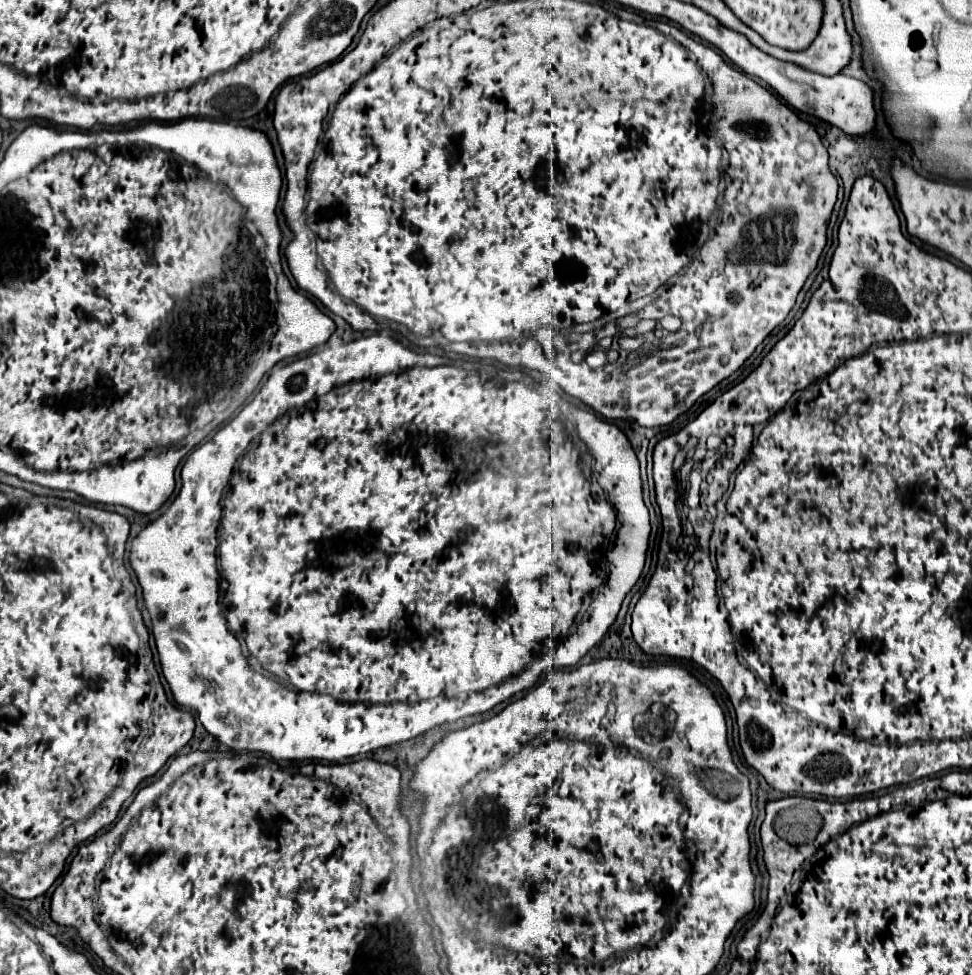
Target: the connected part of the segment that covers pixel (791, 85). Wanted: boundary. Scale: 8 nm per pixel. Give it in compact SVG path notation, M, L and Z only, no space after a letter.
M737 47L725 49L725 55L745 73L763 79L771 89L775 89L791 107L821 121L827 121L847 135L867 135L875 131L875 109L873 91L867 83L853 77L811 77L809 71L793 64L779 63L779 59L769 57L757 47Z

